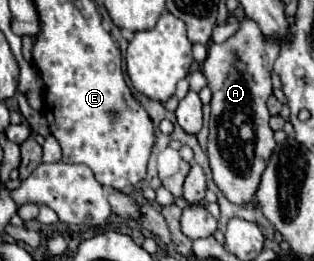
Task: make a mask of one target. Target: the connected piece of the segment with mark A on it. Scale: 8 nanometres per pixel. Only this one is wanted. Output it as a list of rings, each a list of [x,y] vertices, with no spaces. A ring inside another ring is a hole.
[[[242,19],[240,29],[222,45],[214,45],[202,65],[212,89],[212,115],[210,115],[210,135],[208,135],[208,157],[214,183],[232,203],[254,201],[256,185],[264,173],[264,165],[272,155],[276,145],[274,133],[268,127],[270,113],[266,101],[272,95],[270,73],[278,57],[280,45],[276,39],[266,39],[254,19]],[[230,49],[230,61],[228,61]]]

